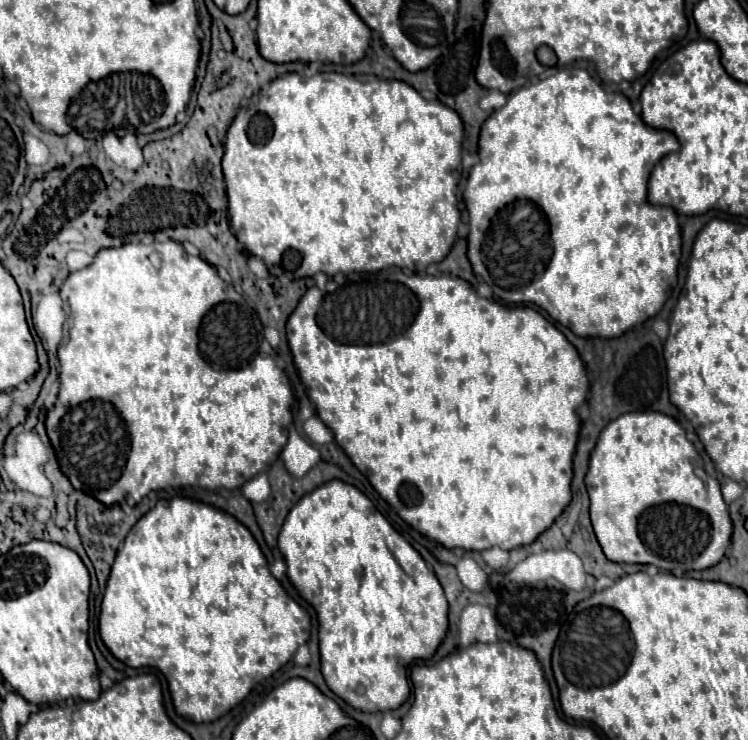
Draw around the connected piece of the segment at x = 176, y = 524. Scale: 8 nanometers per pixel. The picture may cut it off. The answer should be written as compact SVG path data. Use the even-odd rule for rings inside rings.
M172 498L172 500L160 500L148 514L144 514L136 526L130 530L130 534L124 540L124 546L120 548L120 552L116 554L116 562L112 564L112 572L106 584L106 592L102 598L102 606L100 606L100 618L98 618L98 632L102 642L106 644L106 648L112 652L114 658L118 658L120 662L124 662L126 666L132 668L154 668L160 670L168 682L168 690L172 696L172 704L174 710L194 722L194 724L202 724L202 722L214 722L220 716L228 714L234 706L238 706L248 692L264 678L270 678L276 670L280 670L298 650L298 646L306 644L310 638L310 618L304 612L304 608L292 600L284 588L280 586L280 582L270 574L268 570L268 562L260 550L260 546L256 544L256 540L252 538L252 534L230 514L220 512L212 506L206 506L202 502L194 502L194 500L184 500L184 498Z

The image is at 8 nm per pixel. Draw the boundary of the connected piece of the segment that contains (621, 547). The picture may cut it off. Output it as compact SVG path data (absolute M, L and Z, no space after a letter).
M628 412L600 432L584 482L590 496L592 528L608 560L652 564L666 572L706 570L722 560L730 544L732 522L722 500L720 482L702 467L692 468L684 454L696 454L692 442L686 440L684 428L662 412Z

